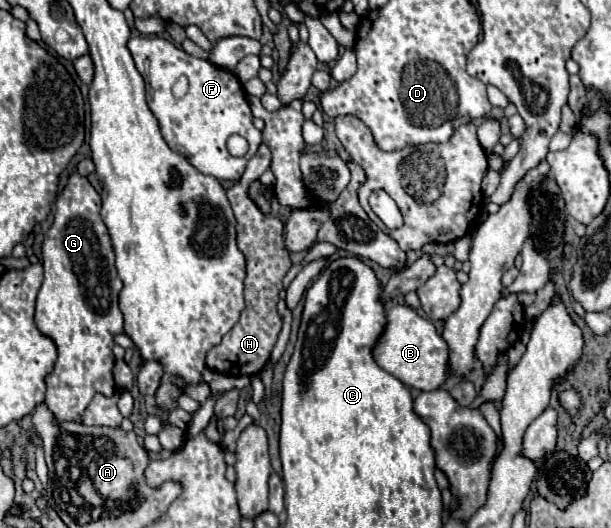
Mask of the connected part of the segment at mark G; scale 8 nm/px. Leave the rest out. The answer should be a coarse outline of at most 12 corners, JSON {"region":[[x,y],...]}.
{"region":[[78,173],[42,244],[36,326],[58,348],[45,403],[82,422],[112,396],[122,280]]}

